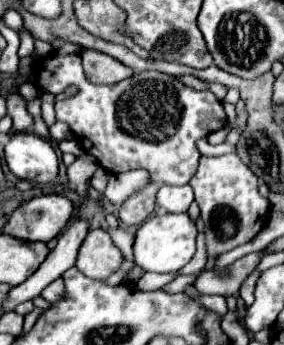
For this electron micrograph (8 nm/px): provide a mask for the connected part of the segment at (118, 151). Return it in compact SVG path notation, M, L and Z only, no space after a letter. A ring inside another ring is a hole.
M54 52L48 58L44 58L42 64L34 64L34 78L36 78L36 88L42 88L50 94L60 94L70 84L78 86L76 96L56 102L56 106L54 106L56 118L70 126L70 130L80 140L84 150L88 154L96 156L104 170L118 174L118 172L126 172L126 170L134 170L134 168L146 168L150 172L152 182L142 192L128 198L118 210L120 220L128 226L140 226L154 212L156 192L162 184L186 184L194 176L194 172L198 168L198 158L200 158L196 140L226 126L226 114L222 108L222 102L210 90L198 92L188 86L180 88L178 78L162 74L162 72L148 70L148 72L138 72L132 78L113 85L96 85L84 78L80 54L60 56L58 52Z

